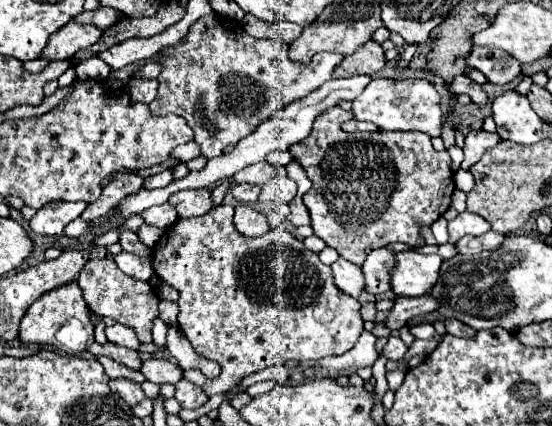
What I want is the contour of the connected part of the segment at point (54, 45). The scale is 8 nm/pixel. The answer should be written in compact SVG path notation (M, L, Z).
M68 23L60 31L56 31L56 35L52 35L52 39L48 41L48 47L44 49L44 55L40 55L40 59L44 59L44 61L72 61L72 57L78 51L98 43L100 37L102 37L102 31L94 25Z

